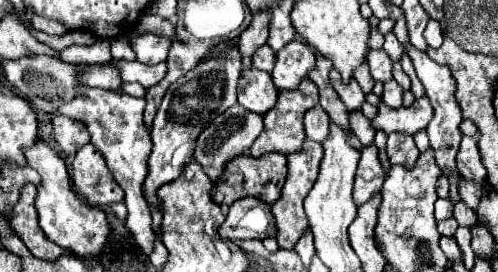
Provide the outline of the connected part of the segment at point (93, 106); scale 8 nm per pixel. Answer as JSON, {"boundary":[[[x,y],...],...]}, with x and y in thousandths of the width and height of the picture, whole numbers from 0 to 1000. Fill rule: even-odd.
{"boundary":[[[159,313],[155,349],[139,379],[131,379],[114,408],[106,408],[106,423],[135,423],[143,438],[163,445],[175,467],[175,482],[183,496],[183,526],[207,563],[227,658],[251,702],[247,746],[259,768],[259,798],[251,813],[255,842],[263,849],[279,915],[291,938],[303,938],[307,893],[311,893],[311,857],[303,842],[303,768],[283,710],[283,680],[295,651],[295,585],[307,555],[307,518],[299,496],[299,467],[287,445],[287,401],[291,401],[287,364],[271,364],[243,335],[187,327],[187,320]]]}

